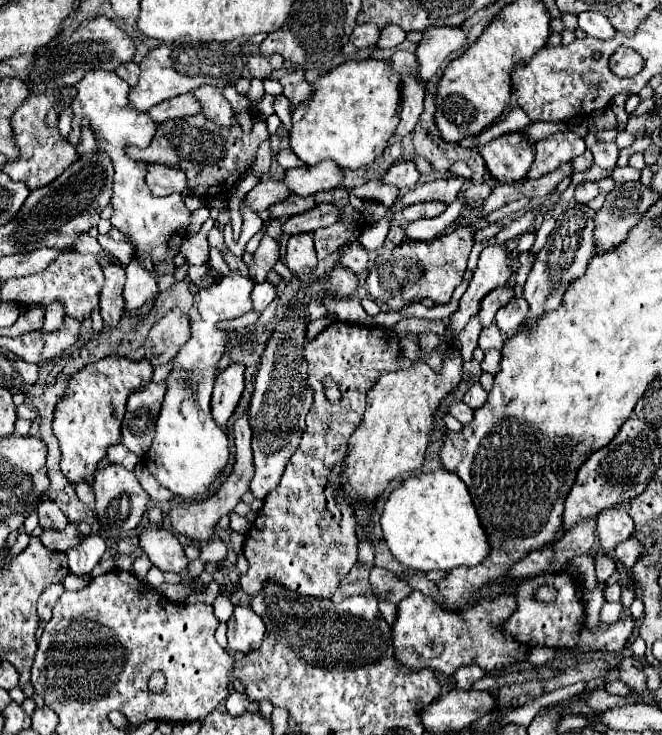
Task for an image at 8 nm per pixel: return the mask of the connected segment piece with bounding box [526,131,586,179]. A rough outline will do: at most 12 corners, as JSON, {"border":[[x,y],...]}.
{"border":[[574,131],[534,143],[528,179],[548,175],[586,151]]}

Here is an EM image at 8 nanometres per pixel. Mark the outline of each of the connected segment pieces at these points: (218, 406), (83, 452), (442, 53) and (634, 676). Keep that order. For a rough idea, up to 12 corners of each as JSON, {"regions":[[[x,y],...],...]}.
{"regions":[[[244,363],[216,377],[212,417],[220,427],[244,391]],[[112,355],[70,379],[54,411],[62,473],[90,481],[120,443],[148,359]],[[458,27],[426,29],[416,49],[428,83],[442,61],[466,43]],[[636,657],[620,663],[620,679],[632,693],[646,691],[644,663]]]}

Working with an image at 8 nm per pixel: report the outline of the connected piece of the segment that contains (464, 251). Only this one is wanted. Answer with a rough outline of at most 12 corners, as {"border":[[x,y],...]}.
{"border":[[476,229],[404,239],[368,269],[374,301],[448,303]]}

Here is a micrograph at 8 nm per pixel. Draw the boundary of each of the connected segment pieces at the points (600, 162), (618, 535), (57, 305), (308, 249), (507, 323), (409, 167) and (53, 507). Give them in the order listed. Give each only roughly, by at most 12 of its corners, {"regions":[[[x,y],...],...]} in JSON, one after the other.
{"regions":[[[616,141],[592,147],[594,163],[602,169],[614,169],[618,159]],[[624,507],[596,517],[596,533],[604,549],[614,549],[634,533]],[[62,301],[46,307],[44,331],[58,329],[64,321]],[[312,233],[292,235],[286,265],[308,273],[318,265]],[[514,297],[498,309],[496,325],[504,335],[516,333],[528,305]],[[412,161],[394,163],[384,183],[400,191],[412,189],[420,171]],[[54,501],[36,509],[42,529],[64,529],[68,519]]]}

